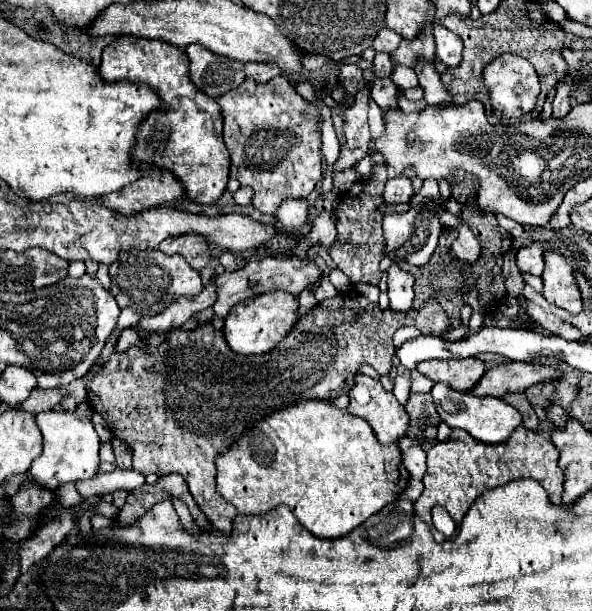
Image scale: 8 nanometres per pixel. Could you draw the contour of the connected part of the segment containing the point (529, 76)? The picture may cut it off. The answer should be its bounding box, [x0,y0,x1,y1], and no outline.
[484,54,540,120]

